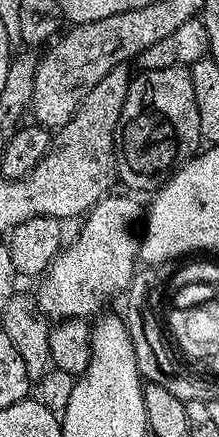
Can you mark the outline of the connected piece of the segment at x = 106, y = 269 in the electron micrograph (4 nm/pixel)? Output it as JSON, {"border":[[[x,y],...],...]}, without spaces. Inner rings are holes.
{"border":[[[134,194],[114,195],[107,195],[85,213],[78,237],[59,251],[41,277],[36,299],[47,321],[93,317],[103,311],[102,306],[117,292],[125,293],[129,289],[136,271],[134,263],[140,260],[140,221],[144,204]]]}

